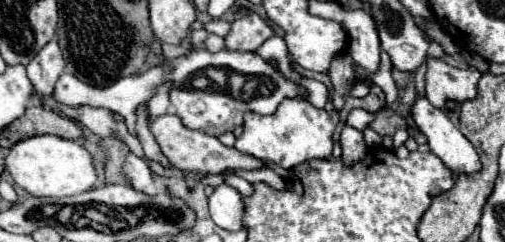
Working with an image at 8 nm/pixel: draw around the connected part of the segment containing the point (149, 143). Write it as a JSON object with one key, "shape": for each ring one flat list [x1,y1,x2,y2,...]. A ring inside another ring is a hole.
{"shape":[[141,107,141,109,137,111,137,117,139,117,139,119,137,119,135,131,137,131,137,137,139,137,141,147,143,147,143,151,145,151,145,159,157,161,163,169,171,169,169,159,161,153,161,149,159,149,159,145,157,145,155,137,151,135,151,131,149,131,149,127,147,127,147,109,145,109,145,107]]}

